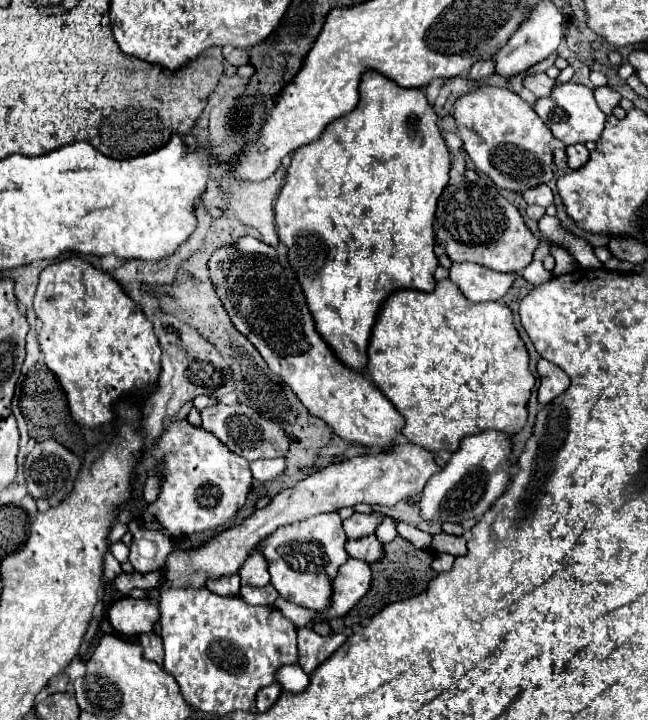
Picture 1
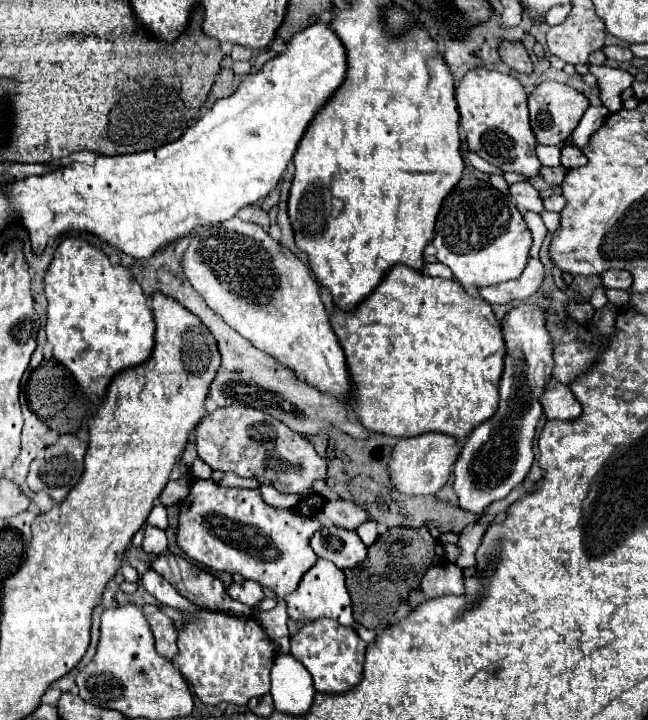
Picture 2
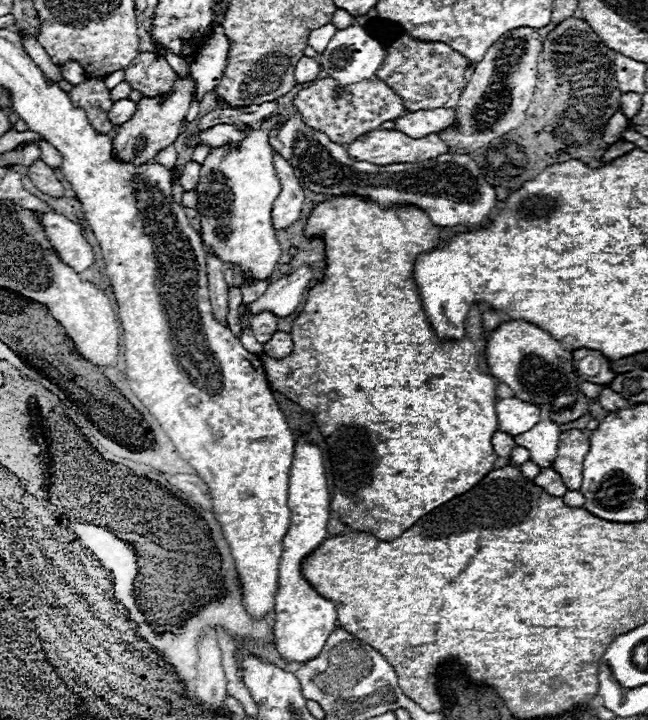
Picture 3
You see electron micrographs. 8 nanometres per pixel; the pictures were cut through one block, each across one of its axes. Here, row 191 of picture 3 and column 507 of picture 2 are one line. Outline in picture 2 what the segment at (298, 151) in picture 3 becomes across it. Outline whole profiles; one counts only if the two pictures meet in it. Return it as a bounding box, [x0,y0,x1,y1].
[454,304,554,512]

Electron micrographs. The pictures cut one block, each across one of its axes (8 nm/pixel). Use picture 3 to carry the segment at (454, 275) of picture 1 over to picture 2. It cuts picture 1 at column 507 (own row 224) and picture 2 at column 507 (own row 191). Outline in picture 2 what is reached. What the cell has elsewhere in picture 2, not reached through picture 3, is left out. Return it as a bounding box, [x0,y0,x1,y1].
[480,258,544,304]

